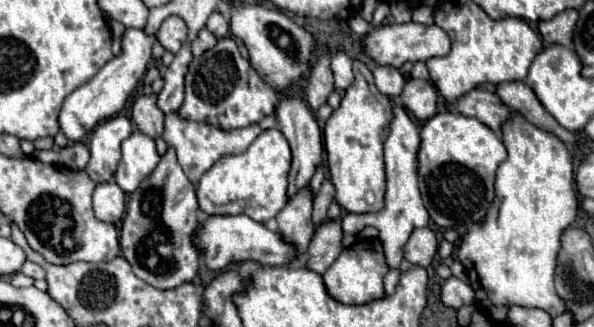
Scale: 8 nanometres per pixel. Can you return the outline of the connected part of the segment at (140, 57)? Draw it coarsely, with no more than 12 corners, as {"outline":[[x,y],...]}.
{"outline":[[126,29],[122,55],[64,99],[58,125],[80,141],[122,111],[154,35]]}

